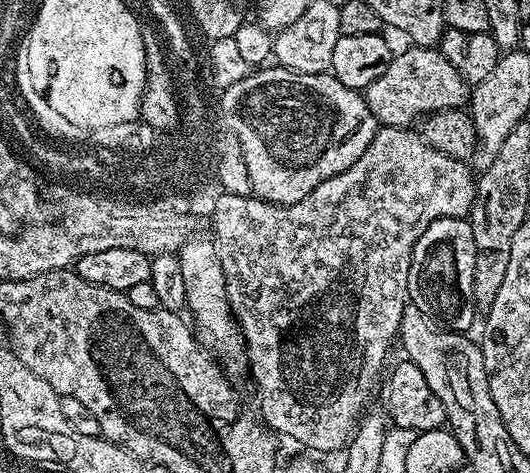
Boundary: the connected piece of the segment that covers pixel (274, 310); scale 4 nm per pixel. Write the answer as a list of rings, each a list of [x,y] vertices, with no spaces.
[[[387,125],[379,128],[372,143],[368,143],[364,155],[360,155],[360,159],[356,159],[356,163],[352,163],[348,171],[340,171],[340,175],[320,183],[320,187],[304,195],[304,199],[297,201],[295,205],[271,205],[261,197],[219,192],[219,197],[214,201],[212,240],[218,252],[220,267],[224,267],[226,298],[230,300],[230,310],[236,314],[238,328],[242,330],[244,357],[247,362],[250,360],[250,377],[258,388],[258,405],[262,408],[263,417],[261,420],[275,434],[283,433],[284,436],[291,437],[296,444],[303,445],[306,449],[315,449],[318,453],[345,450],[356,428],[356,422],[363,412],[362,404],[366,401],[366,388],[369,387],[370,380],[381,371],[382,360],[385,359],[390,344],[395,344],[400,319],[408,304],[404,278],[410,269],[410,257],[414,253],[420,235],[424,235],[424,231],[428,231],[428,227],[436,219],[465,218],[474,206],[476,177],[475,174],[470,174],[466,164],[465,160],[436,151],[424,140],[421,132],[413,128]]]

